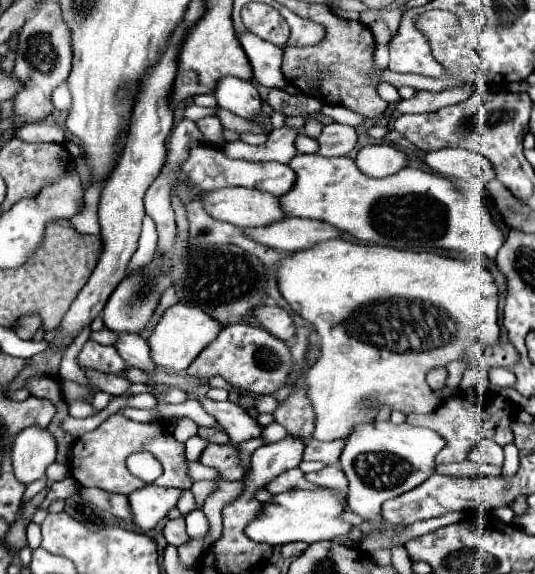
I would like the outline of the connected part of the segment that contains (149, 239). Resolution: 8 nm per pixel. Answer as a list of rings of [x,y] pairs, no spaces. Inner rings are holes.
[[[146,214],[144,224],[142,224],[142,234],[140,234],[140,244],[138,244],[136,254],[130,260],[128,272],[138,272],[142,266],[146,266],[152,260],[154,250],[156,250],[156,242],[158,242],[158,236],[156,236],[154,220]]]

